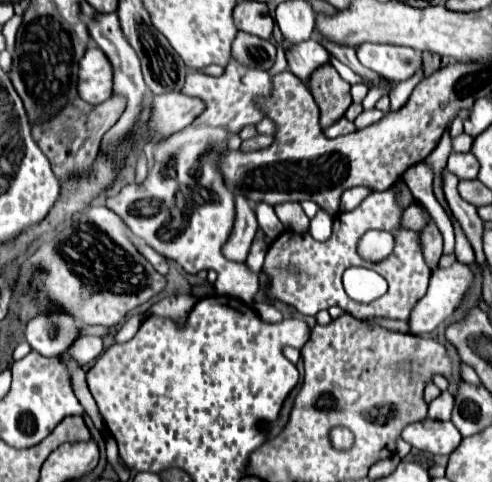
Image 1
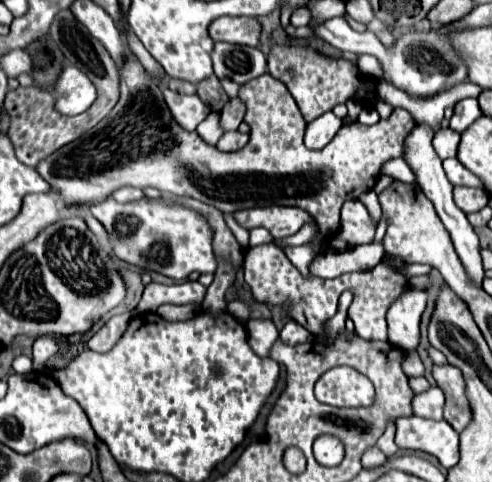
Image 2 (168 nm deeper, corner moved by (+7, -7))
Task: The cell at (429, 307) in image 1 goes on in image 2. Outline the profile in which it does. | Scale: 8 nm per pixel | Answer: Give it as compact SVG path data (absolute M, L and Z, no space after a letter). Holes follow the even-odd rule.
M409 290L409 296L403 296L389 308L389 342L399 344L399 348L415 350L419 346L419 322L427 308L425 290Z

